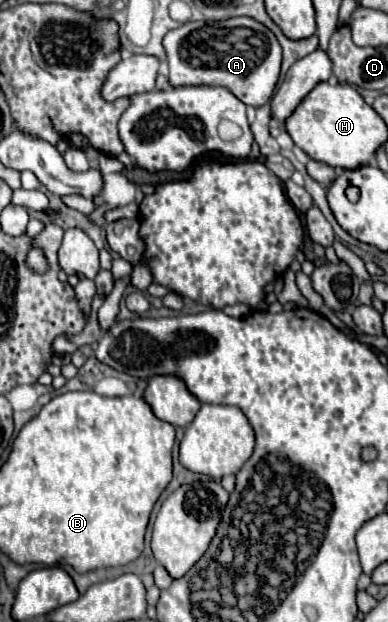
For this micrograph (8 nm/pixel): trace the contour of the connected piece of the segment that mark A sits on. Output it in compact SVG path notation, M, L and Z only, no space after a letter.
M232 17L226 21L190 21L164 37L168 55L168 81L172 87L222 85L242 103L260 107L270 101L278 75L282 49L274 33L252 17Z

